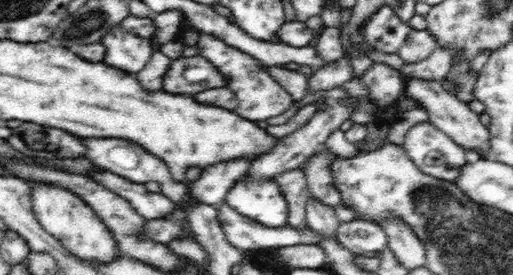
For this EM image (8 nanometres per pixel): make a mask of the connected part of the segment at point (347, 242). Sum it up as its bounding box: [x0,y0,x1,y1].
[336,219,388,256]

